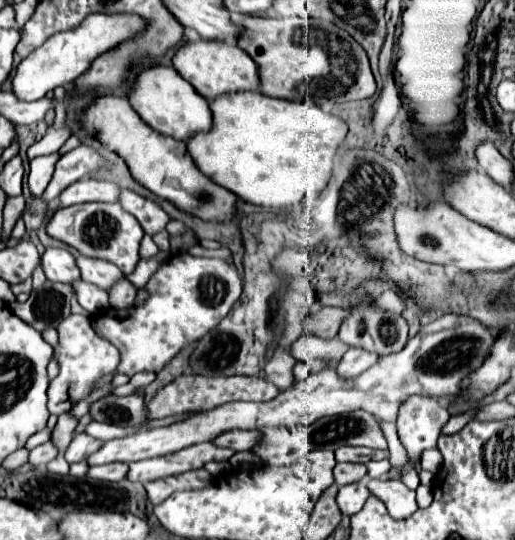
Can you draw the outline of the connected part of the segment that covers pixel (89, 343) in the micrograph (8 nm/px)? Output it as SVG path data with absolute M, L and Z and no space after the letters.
M69 315L61 325L57 325L59 331L59 345L55 347L55 357L59 361L59 375L49 383L49 399L51 403L59 403L61 399L69 399L69 387L73 385L73 405L87 399L91 395L91 387L101 379L113 373L113 369L119 367L121 355L119 349L113 347L109 341L101 339L87 319L87 315Z

